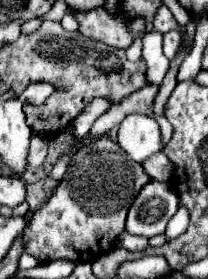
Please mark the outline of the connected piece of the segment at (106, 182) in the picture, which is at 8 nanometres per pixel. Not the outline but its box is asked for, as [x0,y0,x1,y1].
[24,137,150,261]

